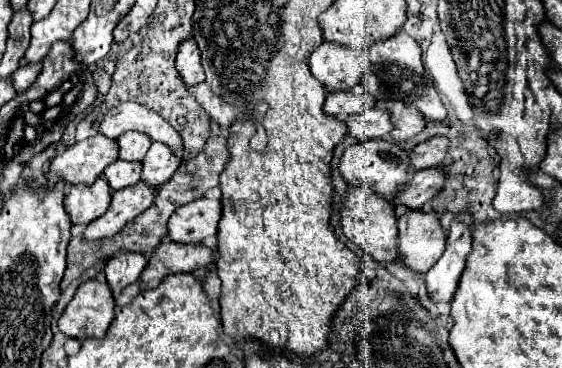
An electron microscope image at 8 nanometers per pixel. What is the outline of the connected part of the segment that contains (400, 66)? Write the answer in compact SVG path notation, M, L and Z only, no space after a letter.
M398 33L386 41L376 43L370 49L370 69L364 75L364 89L374 97L378 107L386 107L388 101L406 101L406 105L416 107L428 121L442 121L446 119L448 111L440 99L440 93L434 89L432 81L428 79L422 59L420 59L420 45L408 37L406 33Z

